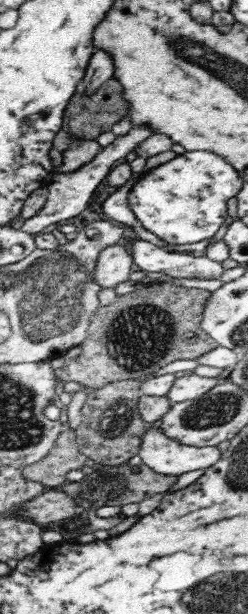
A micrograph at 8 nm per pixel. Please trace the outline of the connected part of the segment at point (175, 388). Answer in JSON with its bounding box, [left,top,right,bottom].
[166,372,225,405]

